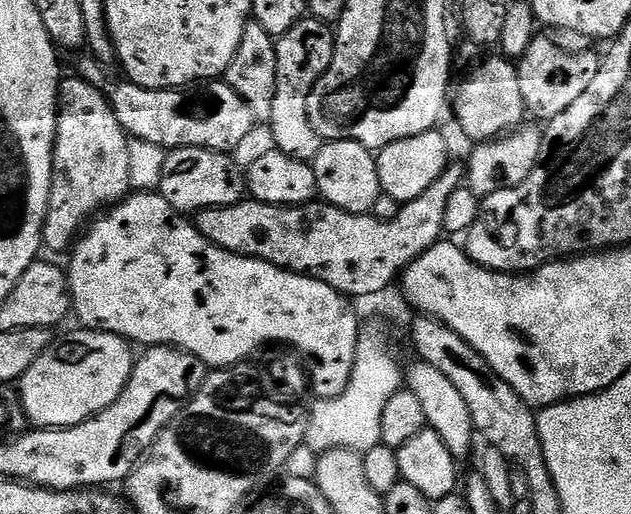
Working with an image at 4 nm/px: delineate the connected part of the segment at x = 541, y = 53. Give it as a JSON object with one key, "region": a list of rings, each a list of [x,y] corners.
{"region":[[[535,37],[516,66],[520,80],[520,96],[524,96],[527,115],[531,119],[539,118],[534,120],[542,124],[560,116],[560,112],[564,112],[564,108],[575,102],[588,89],[588,84],[596,80],[599,65],[599,55],[569,54],[568,51],[561,50],[552,39]]]}

